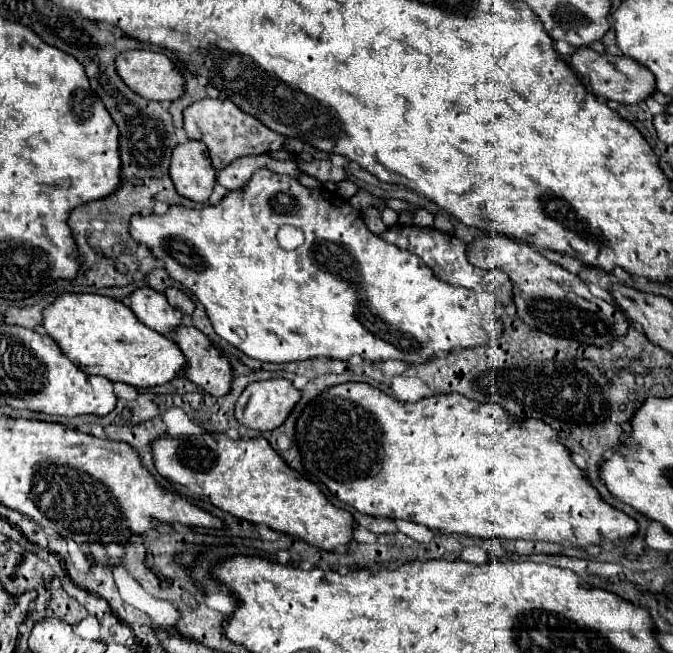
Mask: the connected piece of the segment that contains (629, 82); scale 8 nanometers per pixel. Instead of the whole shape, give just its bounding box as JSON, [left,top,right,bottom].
[568,47,654,103]

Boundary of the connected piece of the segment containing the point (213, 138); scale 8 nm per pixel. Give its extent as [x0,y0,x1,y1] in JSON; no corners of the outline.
[184,99,286,171]

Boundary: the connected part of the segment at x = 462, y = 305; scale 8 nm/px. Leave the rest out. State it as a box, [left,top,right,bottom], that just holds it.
[130,169,488,363]

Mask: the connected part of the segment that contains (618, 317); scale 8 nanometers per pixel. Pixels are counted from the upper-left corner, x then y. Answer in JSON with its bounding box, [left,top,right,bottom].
[468,235,630,347]

